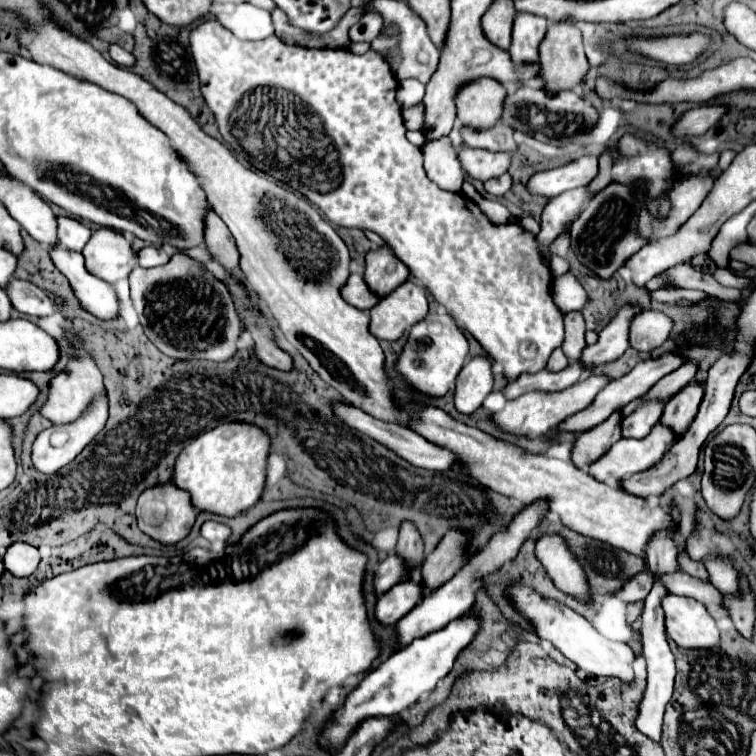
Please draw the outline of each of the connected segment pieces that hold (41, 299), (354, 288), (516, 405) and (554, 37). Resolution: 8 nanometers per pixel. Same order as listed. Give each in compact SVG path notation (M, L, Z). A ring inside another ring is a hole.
M15 279L15 281L11 281L11 285L5 287L5 291L11 299L11 305L25 315L45 317L45 315L53 315L57 311L53 299L43 289L39 289L37 285L31 285L29 281Z
M351 273L347 285L343 287L343 299L347 303L351 303L357 309L371 309L379 303L379 297L375 297L375 293L371 293L371 289L367 289L367 283L363 281L361 273Z
M592 375L583 381L583 387L569 387L565 391L557 391L557 393L525 393L513 401L507 401L507 405L499 411L491 415L491 421L505 433L513 435L513 437L527 437L527 439L535 439L541 437L545 433L549 433L553 427L557 427L561 421L565 421L567 417L579 413L581 409L585 409L591 403L581 403L581 401L593 401L595 395L609 383L611 379L605 375ZM577 401L577 403L573 403Z
M559 21L551 23L547 27L545 39L539 45L539 57L541 57L541 73L539 77L545 81L545 87L551 93L571 89L575 83L579 83L587 75L587 57L583 49L583 39L581 39L581 29L575 21Z

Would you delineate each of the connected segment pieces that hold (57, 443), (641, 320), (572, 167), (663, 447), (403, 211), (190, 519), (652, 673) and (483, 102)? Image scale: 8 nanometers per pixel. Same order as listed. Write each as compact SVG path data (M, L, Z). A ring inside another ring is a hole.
M105 393L105 395L95 397L95 401L91 401L91 405L83 411L83 417L79 417L77 421L67 423L67 425L53 425L53 427L45 429L43 433L39 433L39 437L33 443L33 463L35 463L35 467L41 473L51 475L51 473L57 473L61 467L69 465L97 437L97 433L103 431L103 427L107 423L107 417L109 417L109 397Z
M647 309L631 323L629 343L637 351L653 351L667 341L671 329L673 329L673 321L665 313Z
M583 155L567 165L551 171L535 173L529 181L529 191L543 197L555 197L563 191L589 185L599 173L599 157Z
M657 423L651 433L643 439L619 439L611 449L609 453L605 453L601 459L597 459L595 463L589 465L589 475L593 475L597 481L601 483L607 483L607 485L615 485L615 481L621 481L621 479L627 479L635 473L641 473L641 471L647 471L651 465L659 463L661 457L669 451L669 447L675 443L677 435L673 433L673 429L669 429L667 425L663 423Z
M207 19L207 21L203 21L201 25L197 25L191 31L189 53L191 53L191 57L195 61L195 69L199 73L199 85L203 89L203 99L207 101L207 107L215 115L219 133L223 135L225 143L231 147L231 151L239 159L247 159L249 163L253 163L255 169L261 169L261 171L273 175L277 181L283 181L283 183L291 185L293 189L297 189L299 193L303 193L313 205L317 205L327 215L329 221L333 221L333 223L337 223L341 227L369 229L369 231L375 231L377 235L381 235L385 239L385 243L395 251L395 255L411 269L411 275L415 279L419 279L421 285L433 293L435 301L447 309L447 313L455 319L455 323L463 331L471 333L481 343L481 347L485 349L485 353L493 361L503 365L503 375L505 375L507 381L515 381L523 373L537 373L537 371L545 369L551 351L557 349L563 343L563 313L553 303L553 297L551 297L551 271L541 261L541 253L537 249L535 235L523 231L515 223L493 225L479 211L479 207L471 199L467 199L465 195L459 195L459 193L443 191L433 181L427 179L427 175L423 171L423 153L421 153L421 149L411 145L405 139L405 125L403 125L401 109L399 109L399 105L395 101L397 81L391 75L391 69L389 69L387 61L379 53L367 51L365 55L353 55L347 49L305 49L305 47L297 47L297 45L285 45L275 35L271 35L271 37L267 37L263 41L243 41L243 39L237 39L227 29L223 29L223 25L217 19ZM245 97L249 101L247 101L247 107L243 109L243 105L239 107L239 103ZM249 143L269 143L269 149L253 151L253 149L249 149L249 147L253 147Z
M167 483L165 487L155 487L155 489L143 491L139 497L139 503L137 503L139 529L145 535L149 535L153 541L159 541L163 545L175 545L181 539L185 539L195 523L195 515L197 515L197 511L191 505L191 497L171 483Z
M655 585L651 589L651 593L645 599L645 607L643 607L643 625L641 625L641 655L645 657L647 663L647 687L643 693L643 699L639 703L637 709L637 717L635 717L635 727L647 735L651 741L661 743L661 725L663 725L663 711L665 705L669 703L671 695L673 695L673 679L675 679L675 659L673 653L669 649L667 643L667 633L665 633L665 619L663 619L663 609L661 609L661 599L667 595L667 591L661 585Z
M491 77L469 81L455 95L457 119L473 129L487 129L497 125L503 113L505 95L507 89Z

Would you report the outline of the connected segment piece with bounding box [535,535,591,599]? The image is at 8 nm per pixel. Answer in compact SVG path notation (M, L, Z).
M545 535L537 541L535 551L537 551L537 559L543 563L549 577L561 591L579 599L589 599L591 591L585 571L567 549L563 537Z

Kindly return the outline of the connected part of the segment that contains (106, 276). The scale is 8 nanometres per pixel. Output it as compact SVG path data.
M107 227L97 229L81 253L87 271L107 283L127 279L131 273L129 263L135 259L131 243L119 231Z

